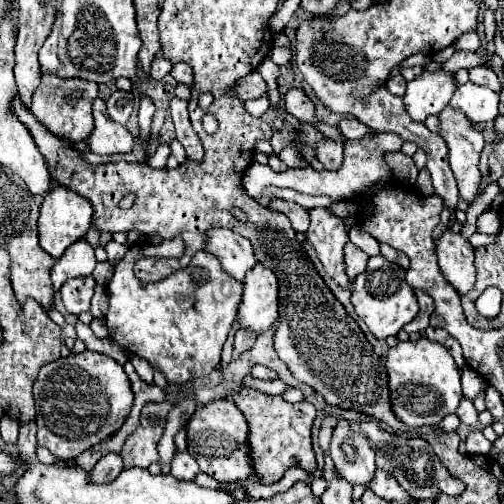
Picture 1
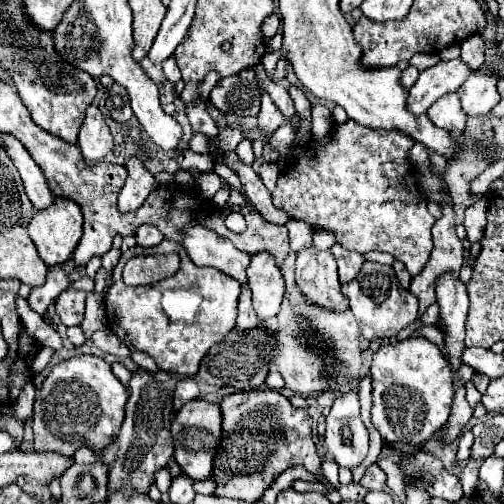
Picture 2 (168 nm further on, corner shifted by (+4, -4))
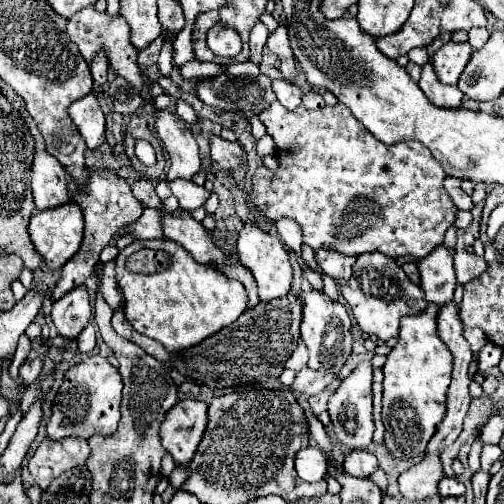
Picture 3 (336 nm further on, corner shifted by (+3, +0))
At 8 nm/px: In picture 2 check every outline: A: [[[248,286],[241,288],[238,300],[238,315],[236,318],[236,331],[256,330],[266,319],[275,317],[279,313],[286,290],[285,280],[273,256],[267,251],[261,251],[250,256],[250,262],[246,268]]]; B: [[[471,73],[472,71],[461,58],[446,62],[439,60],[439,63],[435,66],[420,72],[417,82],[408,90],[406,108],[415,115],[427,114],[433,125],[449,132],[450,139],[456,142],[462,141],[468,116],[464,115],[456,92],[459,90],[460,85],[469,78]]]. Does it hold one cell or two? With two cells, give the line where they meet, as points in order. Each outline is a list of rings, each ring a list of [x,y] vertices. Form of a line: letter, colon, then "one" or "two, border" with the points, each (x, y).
A: two, border (248, 285), (252, 309), (261, 322)
B: two, border (455, 92), (444, 94), (426, 113)

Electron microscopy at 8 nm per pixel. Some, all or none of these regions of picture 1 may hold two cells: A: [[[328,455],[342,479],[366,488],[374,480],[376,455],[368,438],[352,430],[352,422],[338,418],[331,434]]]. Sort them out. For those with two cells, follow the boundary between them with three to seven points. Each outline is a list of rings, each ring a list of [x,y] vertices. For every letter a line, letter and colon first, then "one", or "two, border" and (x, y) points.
A: one

